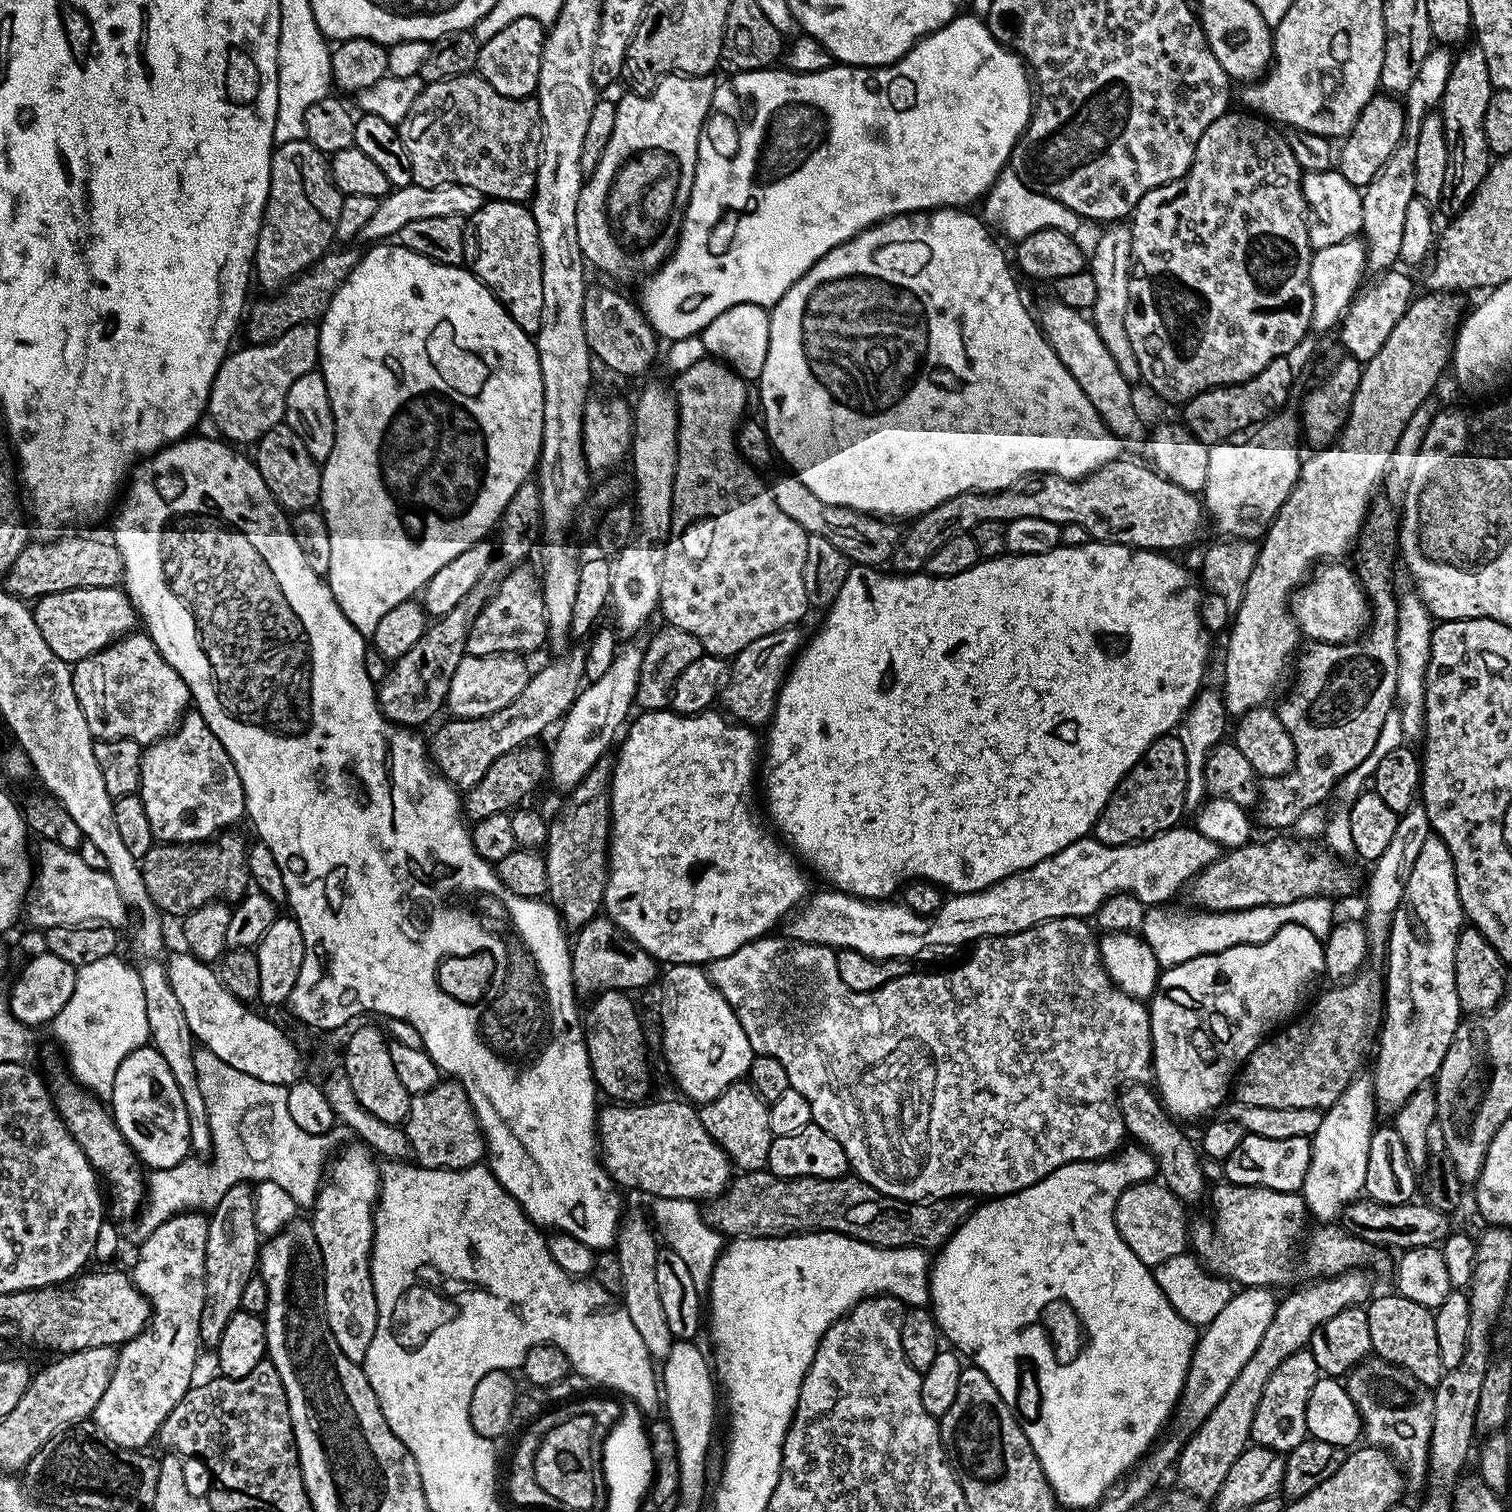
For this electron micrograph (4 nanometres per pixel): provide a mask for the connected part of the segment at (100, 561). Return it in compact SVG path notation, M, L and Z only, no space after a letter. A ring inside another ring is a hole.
M66 536L49 544L29 542L14 558L14 564L2 578L3 591L25 602L70 589L115 588L123 583L125 563L111 541L102 542L84 536Z

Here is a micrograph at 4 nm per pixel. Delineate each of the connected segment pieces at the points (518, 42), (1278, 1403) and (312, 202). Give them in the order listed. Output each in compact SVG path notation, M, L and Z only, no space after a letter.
M523 16L510 22L506 30L498 30L494 38L481 43L475 71L486 82L490 82L498 94L519 100L531 97L538 86L538 74L542 70L545 35L545 25L539 24L534 18Z
M1301 1350L1286 1358L1282 1366L1278 1366L1278 1370L1270 1374L1262 1390L1262 1398L1258 1402L1258 1410L1252 1423L1251 1443L1287 1454L1294 1450L1294 1446L1309 1439L1306 1410L1314 1386L1321 1378L1321 1370L1314 1362L1311 1351Z
M307 138L273 147L270 158L270 190L266 198L264 217L260 220L254 257L254 276L257 281L260 279L262 287L279 290L324 257L336 240L338 213L342 211L344 198L332 181L329 157L319 152Z

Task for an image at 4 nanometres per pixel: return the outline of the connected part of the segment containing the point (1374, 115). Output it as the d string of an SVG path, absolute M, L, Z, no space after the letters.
M1377 94L1358 114L1354 126L1347 136L1343 137L1338 148L1338 170L1346 182L1350 182L1358 189L1367 188L1368 184L1384 168L1386 158L1394 154L1404 136L1404 106L1399 99L1388 94Z

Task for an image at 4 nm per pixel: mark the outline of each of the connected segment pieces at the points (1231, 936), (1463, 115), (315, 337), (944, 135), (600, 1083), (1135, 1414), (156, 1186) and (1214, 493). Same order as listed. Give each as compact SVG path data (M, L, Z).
M1315 896L1302 898L1298 902L1290 902L1282 906L1266 906L1237 912L1203 910L1179 912L1176 908L1168 908L1172 906L1152 906L1144 913L1142 935L1144 941L1154 950L1154 956L1161 969L1173 968L1182 962L1190 962L1190 958L1230 950L1239 944L1261 944L1287 924L1306 926L1310 934L1314 934L1323 942L1332 932L1334 923L1332 904L1333 901L1329 897Z
M1472 42L1461 47L1455 53L1450 78L1446 78L1446 90L1438 105L1448 143L1446 179L1438 205L1439 211L1445 212L1445 217L1457 216L1468 205L1472 195L1478 190L1478 186L1488 173L1490 153L1486 146L1484 119L1486 118L1486 106L1490 106L1493 91L1490 70L1486 66L1486 54L1482 54L1482 46Z
M312 322L299 324L294 326L294 330L286 330L286 334L282 334L282 338L273 340L270 344L253 344L243 347L229 351L224 361L221 362L208 395L206 412L209 417L212 415L217 430L221 432L217 433L225 441L231 442L233 445L248 444L248 446L252 446L262 438L262 434L266 434L266 430L270 430L275 424L283 421L286 394L290 394L290 386L294 386L294 382L298 378L302 378L302 374L311 372L317 367L320 354L320 329Z
M957 14L953 20L946 26L942 26L937 32L932 32L928 36L923 36L918 43L900 60L895 60L893 64L886 64L878 68L865 68L863 66L849 66L837 63L831 68L823 69L820 72L793 72L789 70L761 70L759 72L738 72L729 75L729 80L721 79L716 85L716 93L714 94L714 102L712 110L708 113L708 120L704 123L704 129L700 131L700 141L698 142L698 158L696 159L696 173L694 174L694 186L690 198L683 205L682 211L684 220L680 224L680 234L676 242L676 247L672 250L672 255L665 260L661 268L657 268L651 276L643 281L644 289L640 292L639 307L642 309L648 323L652 325L652 329L656 331L657 337L666 338L665 341L671 342L681 340L687 336L694 336L703 333L704 327L710 322L714 322L714 318L718 318L718 314L722 314L726 310L730 310L736 304L757 304L766 309L771 309L772 305L777 304L786 294L786 290L790 290L790 286L794 286L794 282L798 282L798 278L802 278L802 274L806 274L806 270L810 270L810 266L814 266L814 262L818 262L818 258L825 256L831 248L836 248L842 242L846 242L850 238L854 238L858 233L864 232L867 228L872 228L876 224L882 223L883 220L889 220L891 216L906 216L909 212L930 212L934 208L954 208L963 209L965 206L972 206L976 199L979 201L988 195L999 174L1012 159L1012 147L1016 145L1018 137L1024 133L1024 128L1028 125L1028 117L1032 115L1032 106L1034 103L1034 92L1030 87L1030 76L1026 71L1026 65L1015 52L1004 47L992 37L987 23L983 19L973 14Z
M602 992L591 1001L583 1017L584 1041L597 1089L616 1102L640 1102L648 1088L644 1085L644 1028L628 992Z
M1143 1146L1125 1147L1102 1160L1079 1160L1073 1164L1054 1170L1034 1186L1012 1192L1008 1196L997 1196L981 1206L973 1207L971 1214L964 1219L962 1226L945 1242L944 1247L935 1253L930 1264L928 1295L930 1311L940 1330L940 1335L948 1340L957 1353L965 1357L976 1355L975 1367L980 1368L994 1382L998 1394L1009 1408L1013 1409L1020 1422L1020 1428L1026 1434L1038 1462L1056 1499L1068 1508L1088 1508L1100 1503L1109 1495L1110 1489L1125 1474L1132 1471L1141 1460L1145 1459L1148 1447L1156 1440L1160 1427L1168 1420L1176 1399L1181 1399L1183 1384L1186 1382L1188 1368L1191 1365L1192 1352L1196 1348L1198 1332L1193 1325L1187 1324L1176 1313L1174 1306L1162 1294L1153 1269L1143 1264L1126 1246L1122 1234L1118 1234L1116 1225L1116 1203L1131 1184L1151 1181L1157 1175L1156 1162Z
M203 1046L195 1049L193 1058L194 1066L197 1067L199 1089L202 1090L202 1098L206 1098L206 1114L210 1114L210 1134L216 1161L192 1152L184 1156L177 1166L149 1171L146 1176L144 1213L136 1224L138 1237L149 1236L156 1227L180 1213L211 1212L221 1204L223 1195L229 1189L229 1184L273 1180L278 1182L278 1186L282 1186L282 1190L286 1190L286 1194L290 1194L290 1198L294 1198L296 1205L304 1206L307 1200L308 1203L315 1201L322 1183L322 1173L326 1168L326 1160L324 1164L326 1140L322 1136L306 1134L306 1130L302 1130L298 1122L290 1118L288 1088L282 1084L258 1082L258 1078L250 1074L242 1074L234 1070L234 1066L226 1066L222 1058L218 1058L209 1048Z
M1288 416L1282 417L1281 420L1276 419L1272 418L1261 423L1251 433L1253 436L1249 440L1242 441L1241 444L1221 442L1211 445L1208 449L1210 467L1206 470L1206 486L1204 487L1206 512L1211 523L1212 520L1216 523L1221 537L1259 541L1268 531L1268 525L1276 517L1278 510L1286 502L1286 498L1290 498L1290 490L1294 490L1298 482L1302 455L1300 456L1299 450L1296 449L1296 440L1298 444L1297 421L1293 417L1291 420Z

